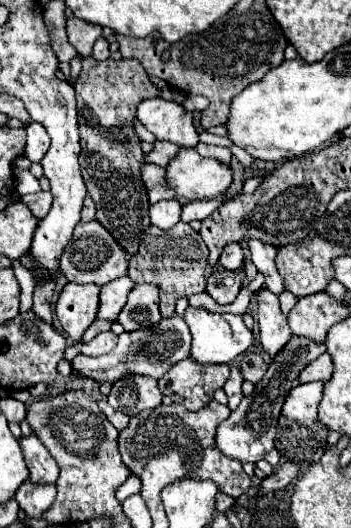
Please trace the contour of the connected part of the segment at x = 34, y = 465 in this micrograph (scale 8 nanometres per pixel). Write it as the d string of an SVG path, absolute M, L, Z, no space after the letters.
M31 434L29 438L19 440L25 462L31 472L31 482L33 484L55 484L59 478L59 466L55 464L55 458L39 444L37 436Z

